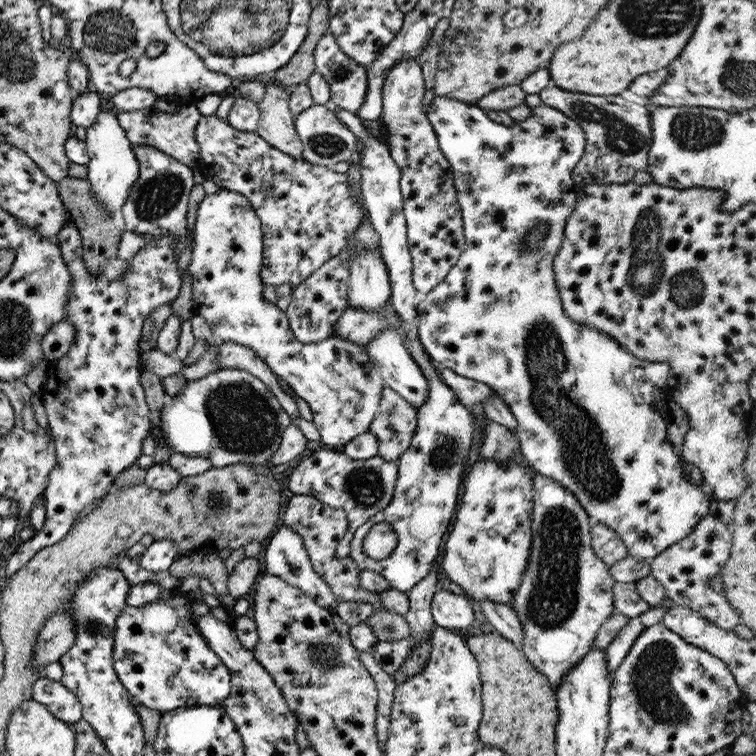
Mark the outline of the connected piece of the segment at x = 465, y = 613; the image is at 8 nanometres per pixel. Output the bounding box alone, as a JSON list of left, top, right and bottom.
[430,590,475,631]

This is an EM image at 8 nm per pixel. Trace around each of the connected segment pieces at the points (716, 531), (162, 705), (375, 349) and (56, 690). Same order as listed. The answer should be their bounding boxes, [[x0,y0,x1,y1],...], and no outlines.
[[650,516,740,632],[113,590,230,712],[364,328,427,409],[31,677,81,726]]

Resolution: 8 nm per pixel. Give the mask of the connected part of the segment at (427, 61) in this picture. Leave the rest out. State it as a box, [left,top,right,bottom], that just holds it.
[416,16,449,90]

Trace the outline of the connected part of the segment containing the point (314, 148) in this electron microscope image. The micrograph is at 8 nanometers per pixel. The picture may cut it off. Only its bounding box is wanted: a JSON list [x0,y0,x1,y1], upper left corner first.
[294,104,356,167]

